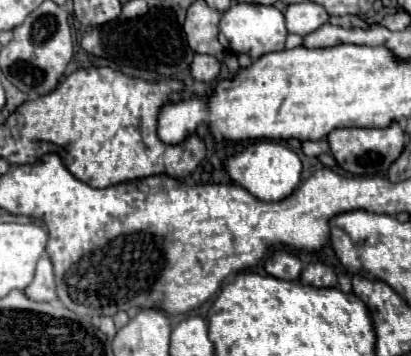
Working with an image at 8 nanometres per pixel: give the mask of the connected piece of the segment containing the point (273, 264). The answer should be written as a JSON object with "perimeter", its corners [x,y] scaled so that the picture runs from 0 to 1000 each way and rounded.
{"perimeter":[[[674,705],[650,739],[645,739],[645,761],[659,772],[659,778],[674,778],[674,784],[693,784],[693,789],[723,789],[732,761],[737,761],[737,744],[732,733],[698,711],[698,705]]]}

